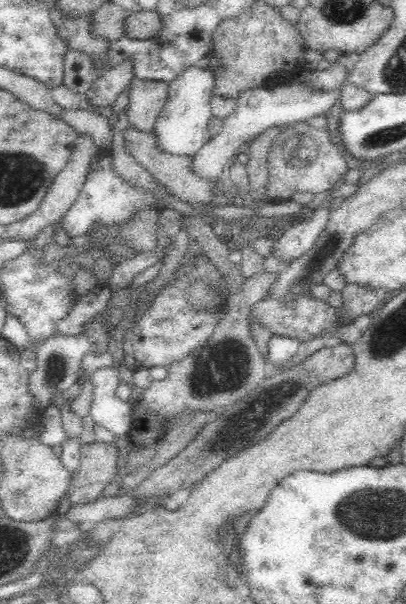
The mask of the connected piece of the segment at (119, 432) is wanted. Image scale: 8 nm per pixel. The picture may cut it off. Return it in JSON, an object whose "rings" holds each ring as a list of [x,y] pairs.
{"rings":[[[98,367],[91,376],[93,401],[89,411],[96,427],[110,431],[120,443],[125,442],[134,429],[134,405],[116,396],[121,381],[111,367]]]}

